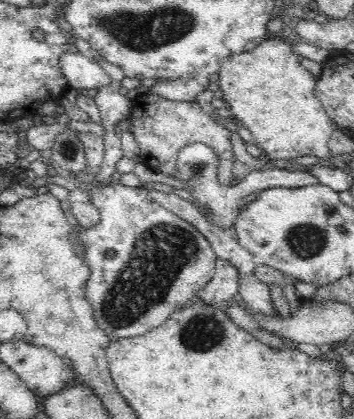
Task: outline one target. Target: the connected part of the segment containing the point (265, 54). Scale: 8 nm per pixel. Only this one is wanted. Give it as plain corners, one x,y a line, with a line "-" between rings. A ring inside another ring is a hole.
280,36
261,40
252,52
243,52
224,59
218,75
219,89
230,106
229,116
232,119
235,117
237,123
250,130
252,142
266,152
266,160
284,164
297,156
313,155
321,158
322,163
327,163
327,144
333,128
315,93
318,77
299,63
299,57
292,51
288,41

